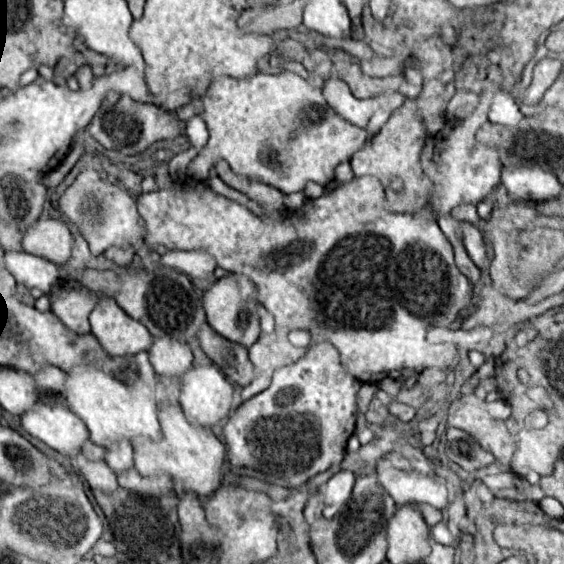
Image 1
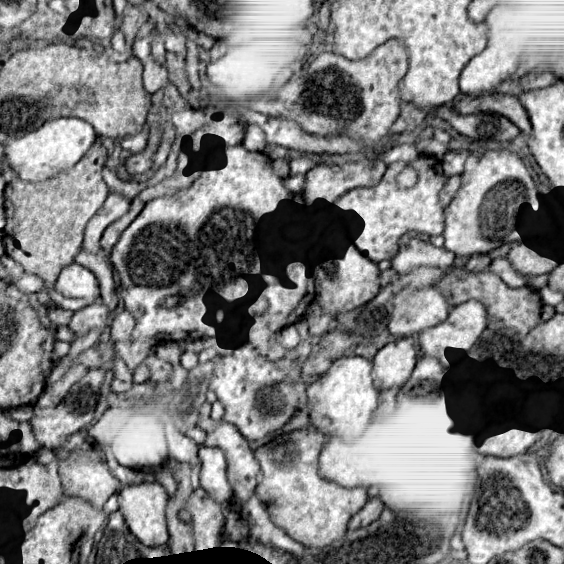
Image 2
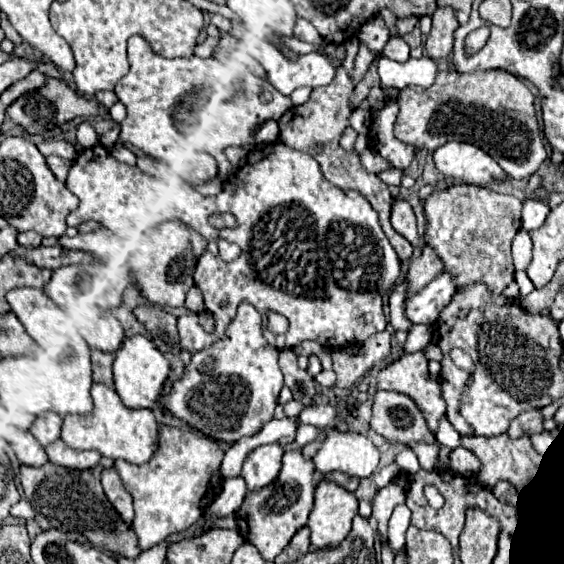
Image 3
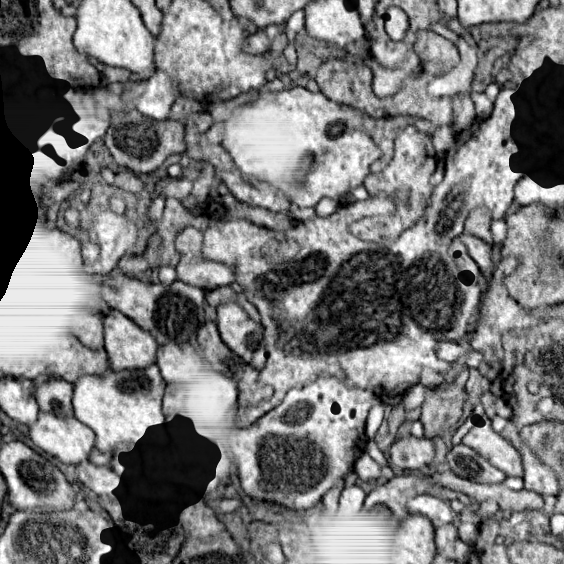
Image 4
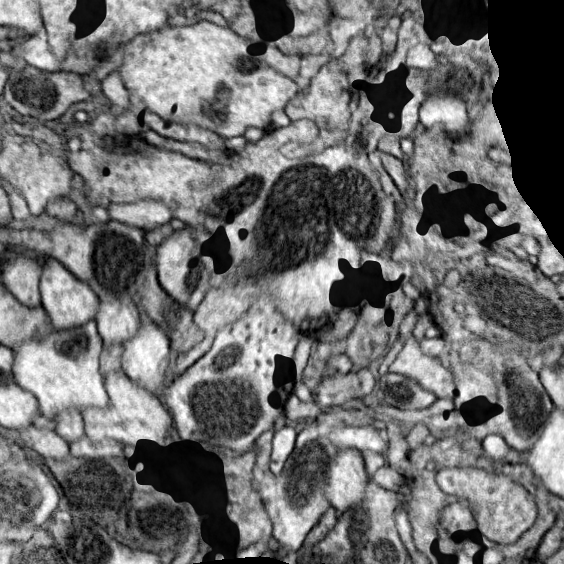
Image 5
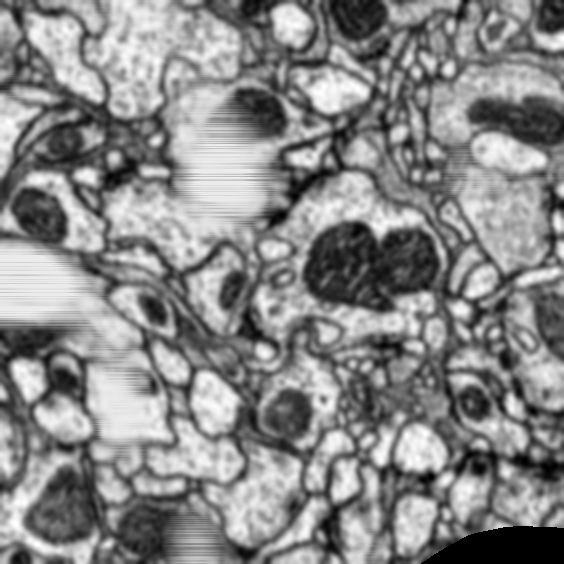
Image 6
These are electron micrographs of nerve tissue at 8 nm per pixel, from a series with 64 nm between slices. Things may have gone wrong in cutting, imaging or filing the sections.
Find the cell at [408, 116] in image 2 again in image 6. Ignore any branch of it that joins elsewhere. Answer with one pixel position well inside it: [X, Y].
[148, 127]

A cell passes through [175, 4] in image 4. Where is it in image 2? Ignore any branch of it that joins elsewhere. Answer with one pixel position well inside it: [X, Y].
[426, 13]

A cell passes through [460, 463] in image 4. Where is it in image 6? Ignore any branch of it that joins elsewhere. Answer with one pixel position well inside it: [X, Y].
[477, 408]

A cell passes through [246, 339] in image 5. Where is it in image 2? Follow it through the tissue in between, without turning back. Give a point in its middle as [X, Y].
[258, 400]

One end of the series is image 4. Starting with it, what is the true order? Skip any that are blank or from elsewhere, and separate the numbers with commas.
4, 5, 1, 3, 6, 2

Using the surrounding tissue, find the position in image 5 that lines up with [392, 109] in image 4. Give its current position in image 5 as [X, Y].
[305, 50]

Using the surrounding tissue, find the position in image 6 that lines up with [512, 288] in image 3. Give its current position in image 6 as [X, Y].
[554, 256]

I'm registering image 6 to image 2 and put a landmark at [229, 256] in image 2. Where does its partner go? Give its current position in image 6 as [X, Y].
[342, 272]

